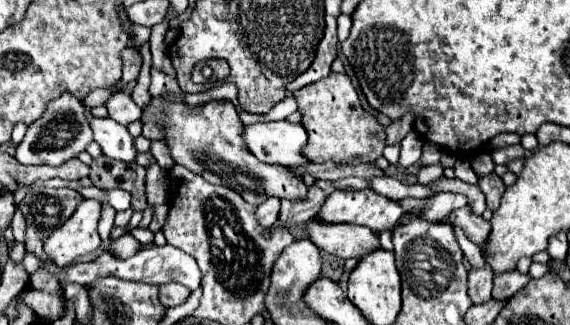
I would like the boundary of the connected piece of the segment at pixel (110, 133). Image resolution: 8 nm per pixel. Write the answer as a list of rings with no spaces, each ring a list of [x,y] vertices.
[[[91,117],[91,129],[95,141],[101,145],[103,153],[111,159],[119,161],[135,161],[137,149],[135,149],[135,137],[127,131],[125,125],[117,123],[111,117],[105,119],[95,119]]]

